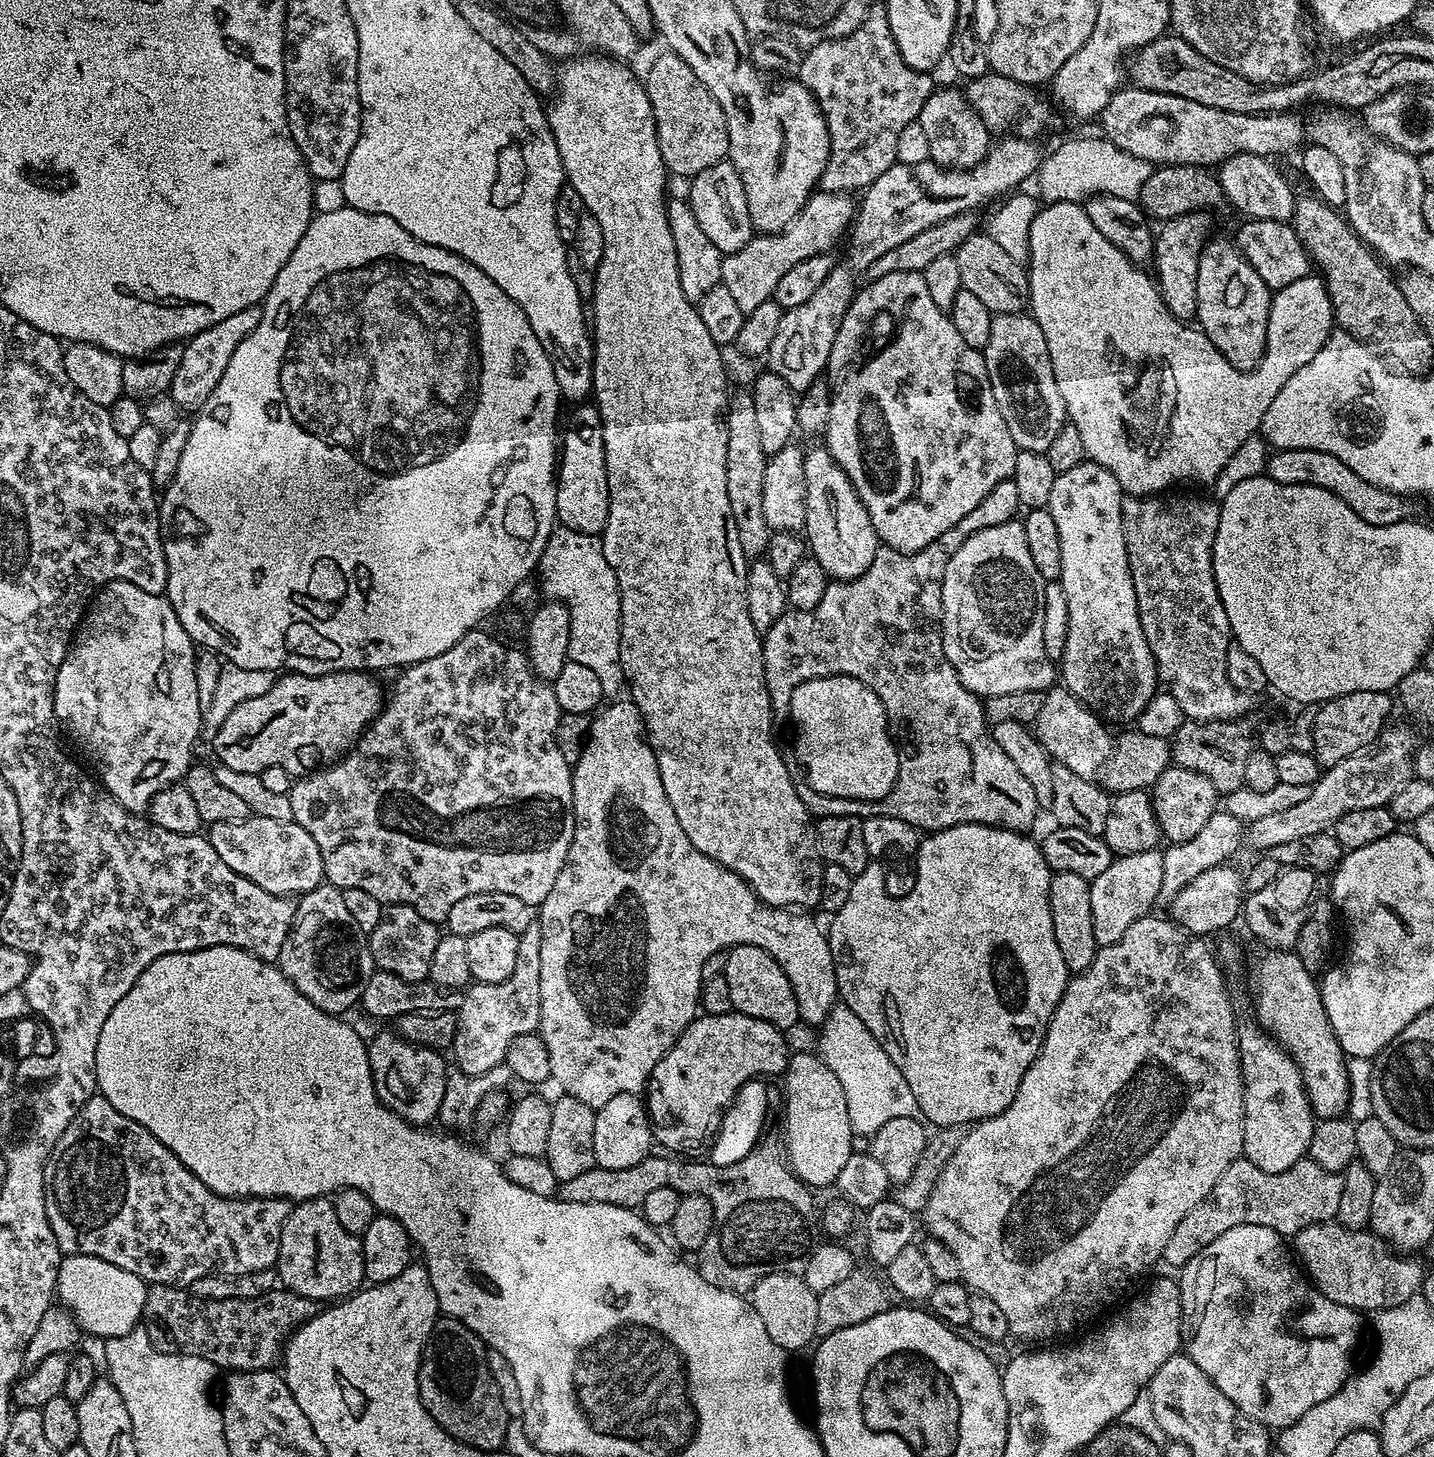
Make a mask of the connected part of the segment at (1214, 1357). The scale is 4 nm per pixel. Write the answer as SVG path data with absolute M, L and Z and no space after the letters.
M1257 1224L1234 1226L1234 1230L1226 1230L1226 1234L1218 1234L1218 1238L1214 1238L1214 1242L1210 1242L1210 1246L1206 1246L1198 1254L1194 1254L1194 1258L1190 1258L1179 1269L1180 1276L1178 1275L1180 1301L1184 1304L1183 1351L1194 1362L1194 1366L1198 1366L1198 1370L1202 1370L1202 1374L1206 1374L1206 1378L1210 1378L1214 1382L1214 1386L1218 1386L1218 1390L1222 1390L1222 1394L1226 1394L1226 1398L1230 1398L1234 1402L1234 1406L1238 1406L1238 1410L1242 1410L1242 1414L1254 1418L1269 1430L1283 1430L1294 1422L1298 1422L1298 1418L1302 1418L1302 1414L1306 1414L1306 1410L1310 1410L1318 1402L1326 1402L1326 1398L1335 1396L1337 1390L1348 1381L1349 1375L1353 1371L1352 1355L1355 1354L1356 1343L1360 1340L1360 1320L1362 1320L1361 1313L1357 1312L1355 1308L1335 1304L1330 1302L1330 1298L1323 1296L1298 1267L1297 1261L1293 1259L1290 1252L1290 1257L1288 1257L1283 1243L1285 1244L1285 1241L1280 1233L1270 1230L1266 1226Z

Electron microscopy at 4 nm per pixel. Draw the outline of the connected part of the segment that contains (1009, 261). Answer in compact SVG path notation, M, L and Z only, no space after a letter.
M973 234L962 242L954 255L962 274L960 287L970 290L970 294L975 294L994 314L1024 312L1029 307L1027 267L1014 262L1014 258L1010 258L1010 254L1006 254L1006 250L994 242L994 238L986 234Z

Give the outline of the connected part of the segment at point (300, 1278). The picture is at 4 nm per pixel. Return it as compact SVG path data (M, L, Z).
M331 1199L302 1200L292 1207L286 1222L282 1222L282 1238L274 1267L279 1283L287 1291L317 1302L336 1302L353 1295L365 1283L364 1245L360 1236L350 1234L350 1230L344 1229L342 1222L338 1222Z

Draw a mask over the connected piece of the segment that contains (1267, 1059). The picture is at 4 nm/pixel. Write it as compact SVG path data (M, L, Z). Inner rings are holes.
M1241 1019L1237 1023L1236 1041L1240 1044L1240 1073L1244 1079L1243 1159L1254 1162L1254 1166L1258 1166L1258 1170L1266 1170L1266 1174L1282 1174L1282 1170L1290 1170L1294 1162L1307 1157L1317 1117L1312 1111L1312 1103L1308 1101L1308 1091L1304 1088L1302 1074L1294 1058L1255 1019Z

